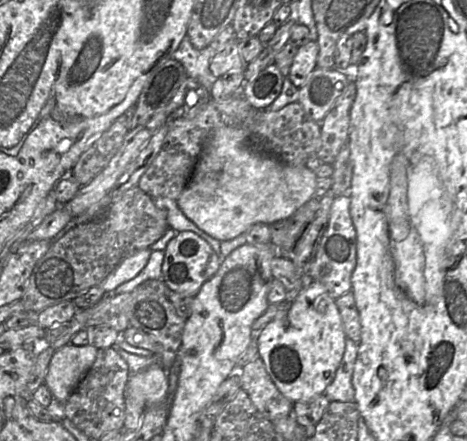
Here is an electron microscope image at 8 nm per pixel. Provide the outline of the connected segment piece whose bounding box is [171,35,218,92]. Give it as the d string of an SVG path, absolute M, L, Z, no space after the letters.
M186 35L171 58L179 61L188 77L191 77L205 87L209 92L218 79L210 71L210 62L217 52L210 46L195 49Z

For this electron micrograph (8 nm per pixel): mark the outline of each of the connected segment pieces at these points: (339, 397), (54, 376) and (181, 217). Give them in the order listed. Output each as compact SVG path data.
M346 339L345 351L332 382L326 387L324 394L330 401L354 402L355 392L352 384L354 365L358 352L358 344Z
M67 344L56 350L50 360L45 385L51 395L63 404L93 365L98 349L93 345Z
M158 197L153 199L153 203L157 208L167 211L168 226L175 232L194 232L211 246L211 248L219 257L220 262L225 259L225 257L222 257L221 255L220 242L206 234L204 231L199 229L191 220L189 220L181 211L175 200L166 197Z

